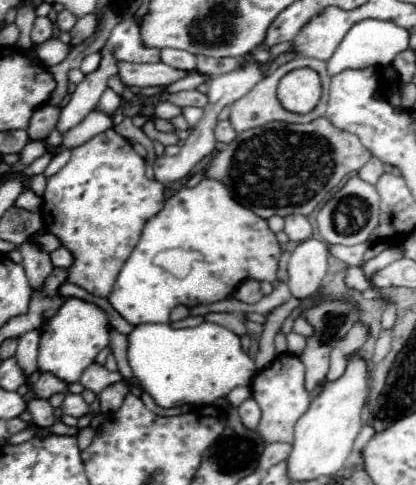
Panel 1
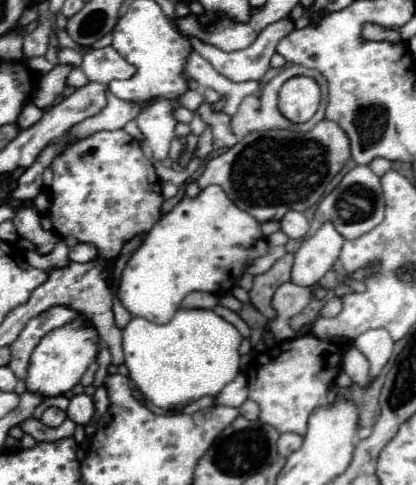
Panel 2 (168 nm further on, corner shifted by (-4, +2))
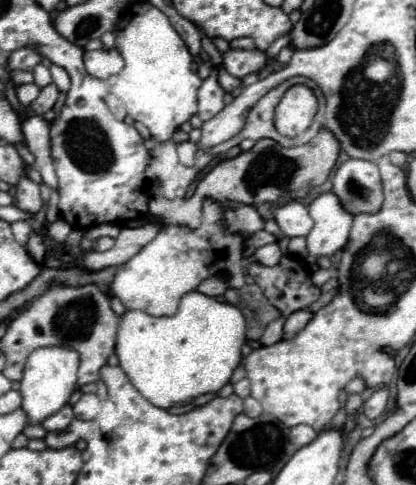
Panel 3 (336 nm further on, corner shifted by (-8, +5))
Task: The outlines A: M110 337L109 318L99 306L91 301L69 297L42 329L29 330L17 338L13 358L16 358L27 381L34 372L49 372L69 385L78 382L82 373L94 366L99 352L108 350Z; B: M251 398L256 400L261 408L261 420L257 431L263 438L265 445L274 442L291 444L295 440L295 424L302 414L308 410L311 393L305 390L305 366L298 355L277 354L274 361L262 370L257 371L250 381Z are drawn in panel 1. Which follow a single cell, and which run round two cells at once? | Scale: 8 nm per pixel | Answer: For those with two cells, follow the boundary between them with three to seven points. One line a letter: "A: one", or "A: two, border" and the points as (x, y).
A: two, border (42, 329), (37, 349), (37, 370)
B: one

